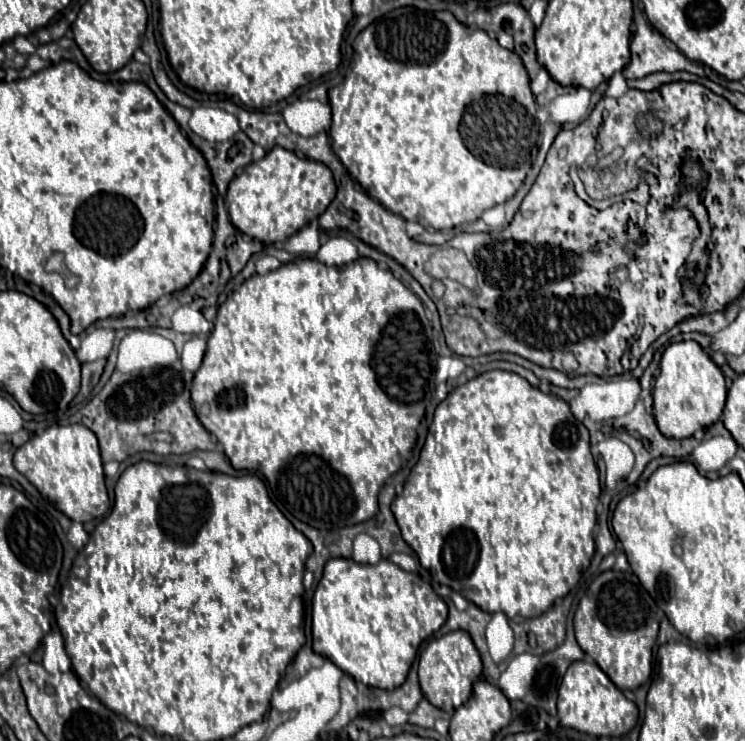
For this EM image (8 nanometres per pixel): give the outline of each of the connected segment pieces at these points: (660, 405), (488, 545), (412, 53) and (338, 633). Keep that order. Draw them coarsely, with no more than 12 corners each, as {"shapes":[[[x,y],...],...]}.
{"shapes":[[[696,341],[670,343],[652,387],[666,437],[722,415],[726,381]],[[494,369],[394,499],[434,581],[542,615],[595,552],[568,403]],[[400,7],[328,93],[370,197],[452,229],[532,165],[522,59]],[[334,557],[312,647],[400,687],[448,607],[390,559]]]}

